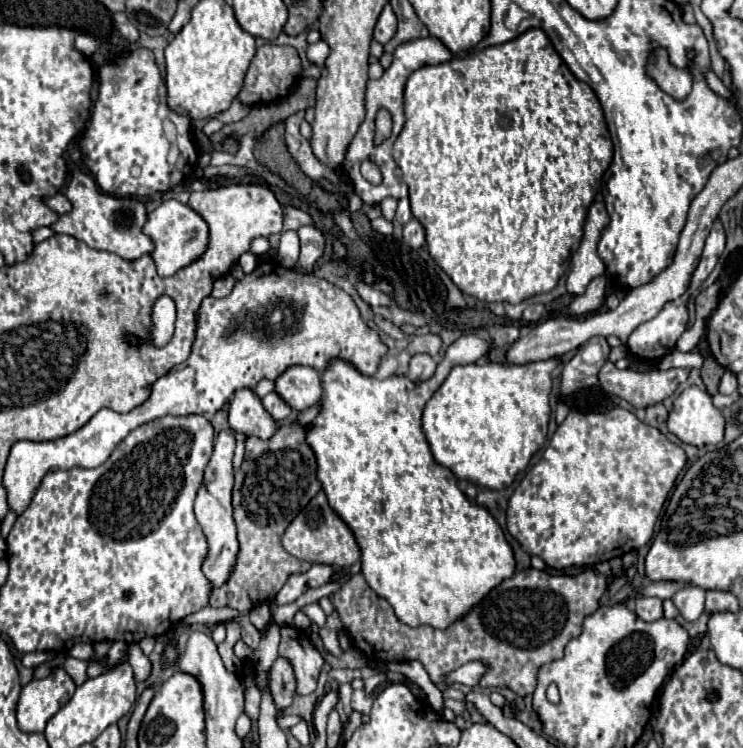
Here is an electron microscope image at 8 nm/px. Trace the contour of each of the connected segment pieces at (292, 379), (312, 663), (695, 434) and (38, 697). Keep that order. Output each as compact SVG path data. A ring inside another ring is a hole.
M291 366L275 380L275 392L299 412L315 406L321 398L319 372L307 366Z
M281 626L279 656L287 658L293 666L297 680L295 694L311 694L317 688L317 678L325 662L321 654L311 646L309 638L303 636L303 632L295 626Z
M689 386L675 398L667 426L685 444L701 446L723 440L725 420L721 410L713 406L707 390Z
M57 668L43 680L31 680L23 686L17 704L17 722L23 732L43 732L45 724L71 700L75 682L71 676Z

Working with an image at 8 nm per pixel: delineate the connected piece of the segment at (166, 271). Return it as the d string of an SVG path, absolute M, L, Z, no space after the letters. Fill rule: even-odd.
M165 200L161 206L157 206L153 212L147 214L147 222L143 226L143 234L147 234L153 240L153 260L157 264L159 276L171 276L177 270L189 266L193 260L203 256L209 240L209 228L205 220L193 212L187 204L181 204L177 200Z

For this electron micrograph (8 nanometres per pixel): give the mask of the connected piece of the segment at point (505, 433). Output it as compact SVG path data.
M558 357L525 366L455 366L423 410L423 432L437 464L475 486L491 490L511 486L515 476L527 468L531 456L545 444L551 379L561 370Z

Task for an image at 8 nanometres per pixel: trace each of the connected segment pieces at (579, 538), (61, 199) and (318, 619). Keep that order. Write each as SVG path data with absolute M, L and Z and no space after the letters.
M611 408L603 414L579 414L571 410L539 462L529 468L513 492L507 508L507 530L527 554L539 556L555 570L609 562L631 550L639 550L651 540L655 520L685 462L683 448L669 442L665 434L643 424L625 408Z
M55 194L53 198L47 200L47 204L49 204L49 208L55 210L57 214L65 214L65 212L71 210L71 202L69 202L63 194Z
M309 604L309 606L301 608L301 610L309 616L309 620L311 620L317 628L323 628L323 626L325 626L325 614L323 614L323 610L321 610L319 604Z

